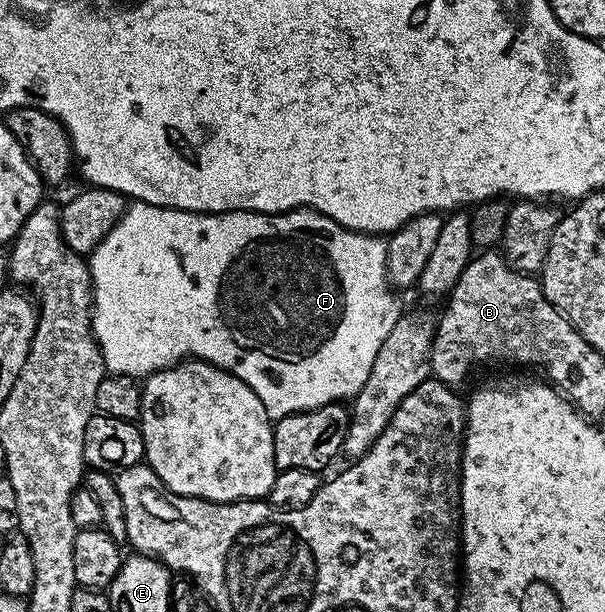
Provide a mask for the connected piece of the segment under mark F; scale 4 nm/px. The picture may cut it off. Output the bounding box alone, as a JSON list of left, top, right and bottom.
[89,202,401,421]

